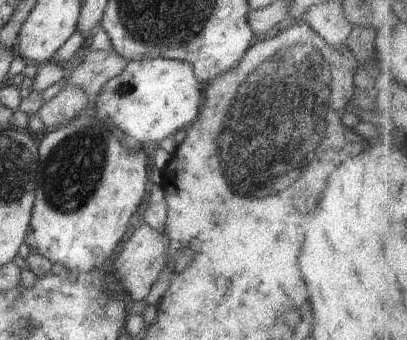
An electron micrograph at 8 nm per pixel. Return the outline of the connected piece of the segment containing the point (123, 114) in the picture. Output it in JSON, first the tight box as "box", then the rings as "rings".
{"box":[93,58,203,151],"rings":[[[168,58],[134,60],[106,82],[93,105],[96,113],[114,121],[128,140],[152,151],[162,139],[186,129],[198,117],[203,103],[203,87],[188,62]]]}

